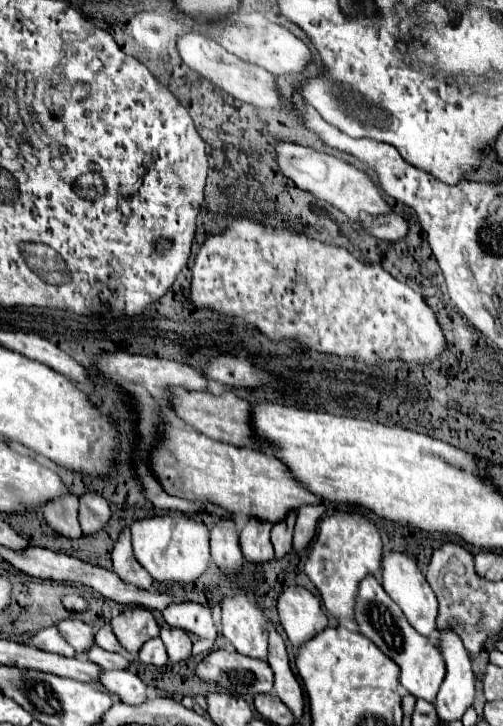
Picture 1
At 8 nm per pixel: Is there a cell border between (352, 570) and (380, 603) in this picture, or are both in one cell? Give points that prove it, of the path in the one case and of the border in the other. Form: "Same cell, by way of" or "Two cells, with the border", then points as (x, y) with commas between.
Two cells, with the border (354, 624), (355, 602), (357, 601), (358, 591), (361, 582), (365, 580), (366, 577), (369, 576), (380, 578)

